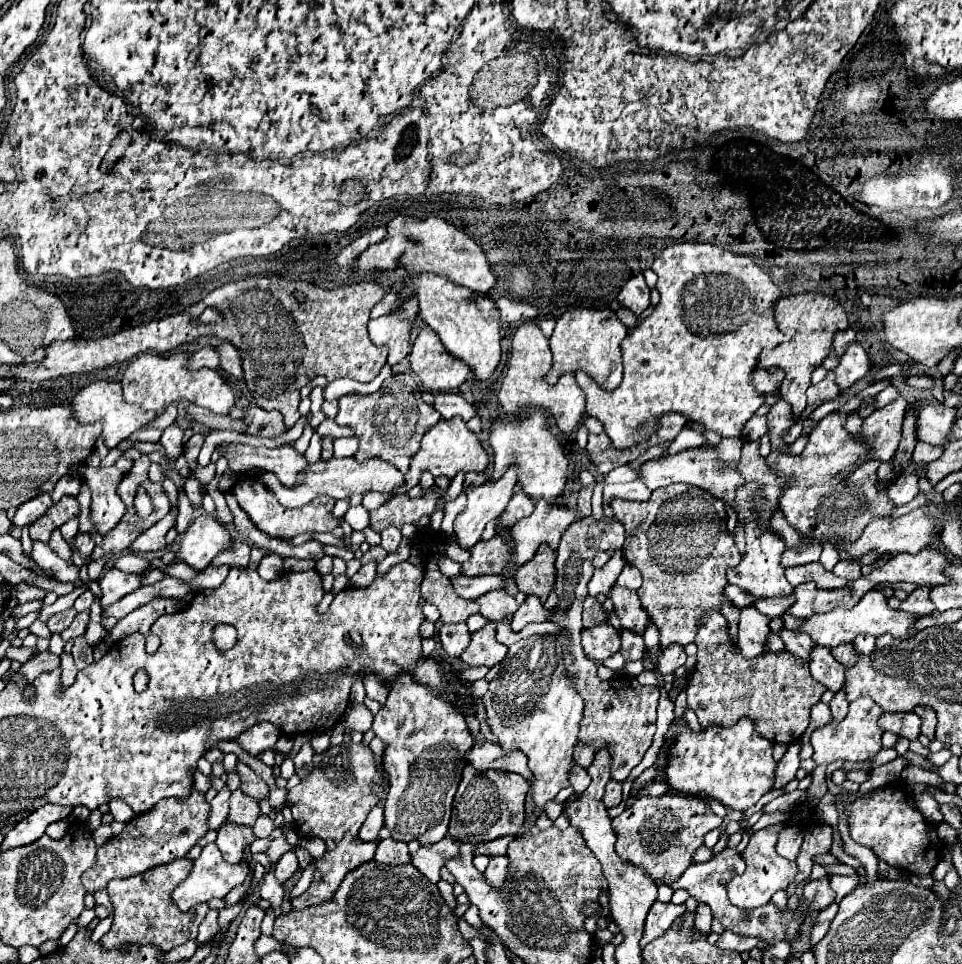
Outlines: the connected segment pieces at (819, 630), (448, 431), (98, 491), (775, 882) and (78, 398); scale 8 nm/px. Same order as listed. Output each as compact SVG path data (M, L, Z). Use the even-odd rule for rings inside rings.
M871 589L851 609L835 607L833 611L811 615L811 617L803 619L803 625L797 629L797 633L807 633L813 639L813 643L819 643L819 645L825 645L825 647L837 647L839 643L851 643L861 633L867 633L867 635L873 635L873 637L889 633L889 635L893 635L897 639L911 639L913 633L909 629L911 629L911 625L915 625L915 621L917 619L913 615L905 613L905 611L893 611L893 609L889 609L885 597L879 591Z
M453 417L453 419L441 419L437 425L433 425L431 431L427 431L421 439L421 449L417 451L417 455L413 455L411 459L411 467L405 475L405 489L409 491L411 487L415 487L421 479L423 471L429 471L433 477L445 475L449 479L453 479L459 471L475 471L475 473L483 473L489 465L489 457L487 451L481 447L479 439L475 433L471 433L465 425L465 421L461 417Z
M117 467L93 469L87 475L87 485L91 487L91 521L95 529L105 535L111 531L119 519L125 515L125 503L117 495L123 473Z
M773 825L767 829L761 829L750 835L750 841L747 849L743 851L743 859L747 863L745 873L737 875L727 883L727 897L733 905L737 905L739 909L755 909L761 907L765 903L769 903L771 895L777 893L779 889L787 889L795 875L797 875L797 865L793 861L787 861L783 857L779 857L775 853L775 845L777 845L777 835L781 831L783 825Z
M95 381L87 387L83 387L73 399L71 399L71 409L75 413L75 419L79 423L95 423L99 421L103 425L103 443L107 449L115 449L121 441L127 441L131 433L137 429L149 425L155 421L155 413L143 411L139 405L127 405L123 399L121 383L109 383L109 381Z

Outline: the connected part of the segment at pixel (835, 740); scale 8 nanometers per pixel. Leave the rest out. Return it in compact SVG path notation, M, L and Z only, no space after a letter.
M859 697L849 705L847 717L839 725L823 725L811 733L811 745L815 749L813 761L817 765L829 765L833 761L865 761L881 751L881 735L883 729L877 725L883 715L881 707L873 703L869 697Z

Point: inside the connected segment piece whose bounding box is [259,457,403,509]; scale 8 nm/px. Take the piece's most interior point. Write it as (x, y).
(339, 478)

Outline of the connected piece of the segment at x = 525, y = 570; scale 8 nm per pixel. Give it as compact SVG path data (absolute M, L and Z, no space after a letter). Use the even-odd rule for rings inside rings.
M541 545L535 557L515 571L515 583L519 591L545 601L555 587L555 551Z

